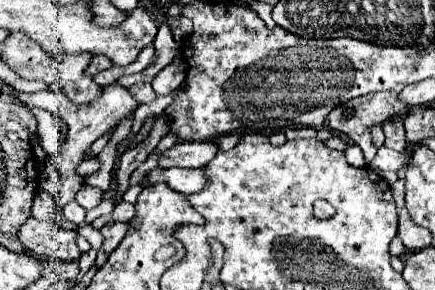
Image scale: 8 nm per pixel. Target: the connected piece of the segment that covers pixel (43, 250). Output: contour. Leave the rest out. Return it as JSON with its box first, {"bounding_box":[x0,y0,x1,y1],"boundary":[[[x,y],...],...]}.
{"bounding_box":[18,217,80,261],"boundary":[[[30,217],[18,231],[18,239],[30,247],[34,255],[42,255],[58,261],[74,261],[80,257],[76,245],[76,231],[58,229],[54,219],[34,219]]]}

